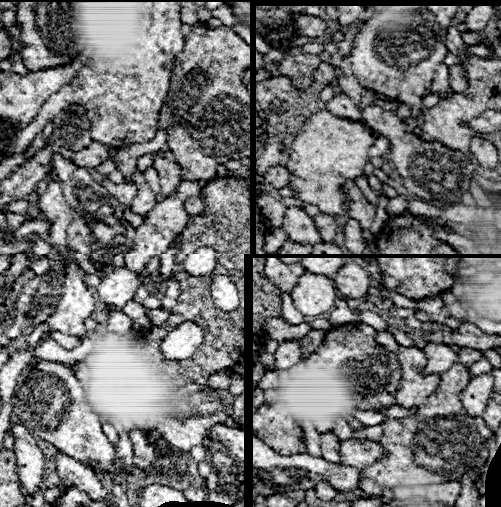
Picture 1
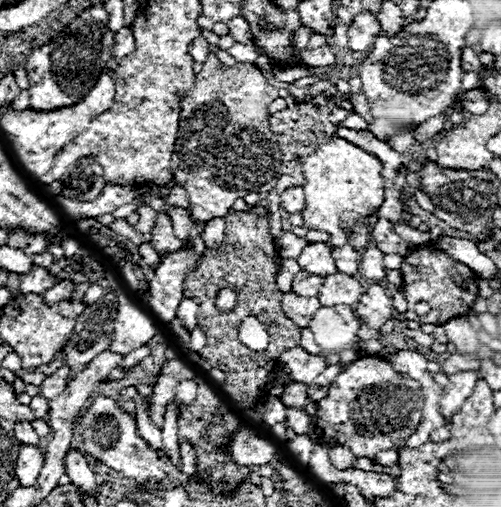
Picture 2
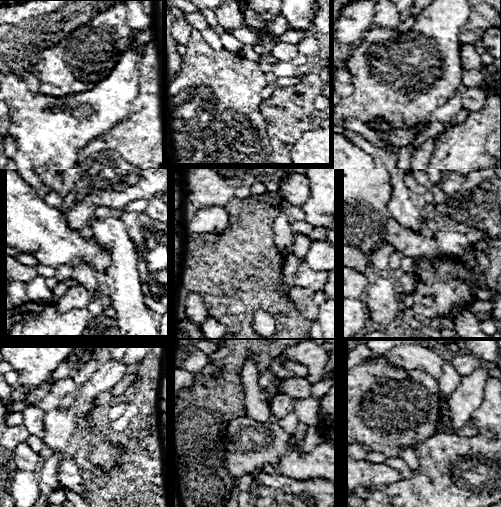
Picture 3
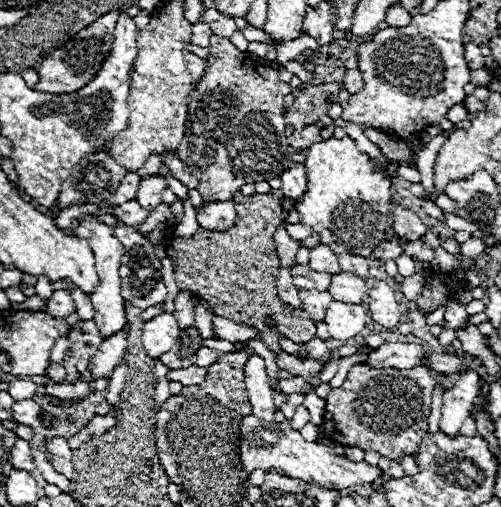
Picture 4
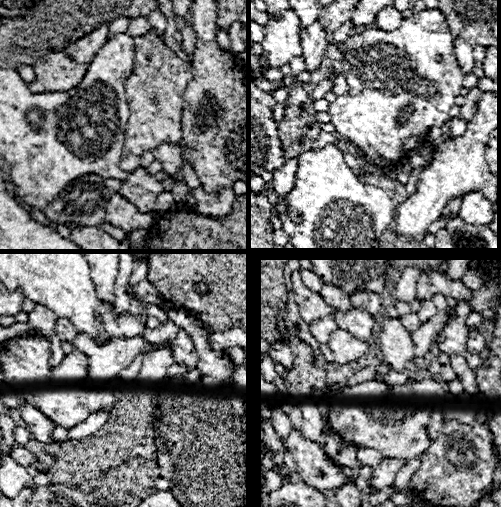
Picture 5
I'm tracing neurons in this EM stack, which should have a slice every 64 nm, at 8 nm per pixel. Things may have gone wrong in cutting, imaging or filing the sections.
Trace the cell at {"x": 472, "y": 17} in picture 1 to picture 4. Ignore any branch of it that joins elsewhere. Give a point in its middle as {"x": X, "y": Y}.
{"x": 500, "y": 45}

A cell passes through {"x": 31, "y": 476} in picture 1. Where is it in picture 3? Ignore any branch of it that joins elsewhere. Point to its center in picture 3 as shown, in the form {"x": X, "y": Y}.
{"x": 69, "y": 475}

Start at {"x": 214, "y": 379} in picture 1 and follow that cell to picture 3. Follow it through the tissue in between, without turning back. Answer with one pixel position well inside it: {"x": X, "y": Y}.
{"x": 257, "y": 408}

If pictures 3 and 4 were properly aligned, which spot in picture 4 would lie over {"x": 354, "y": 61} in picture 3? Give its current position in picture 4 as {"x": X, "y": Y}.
{"x": 369, "y": 61}

